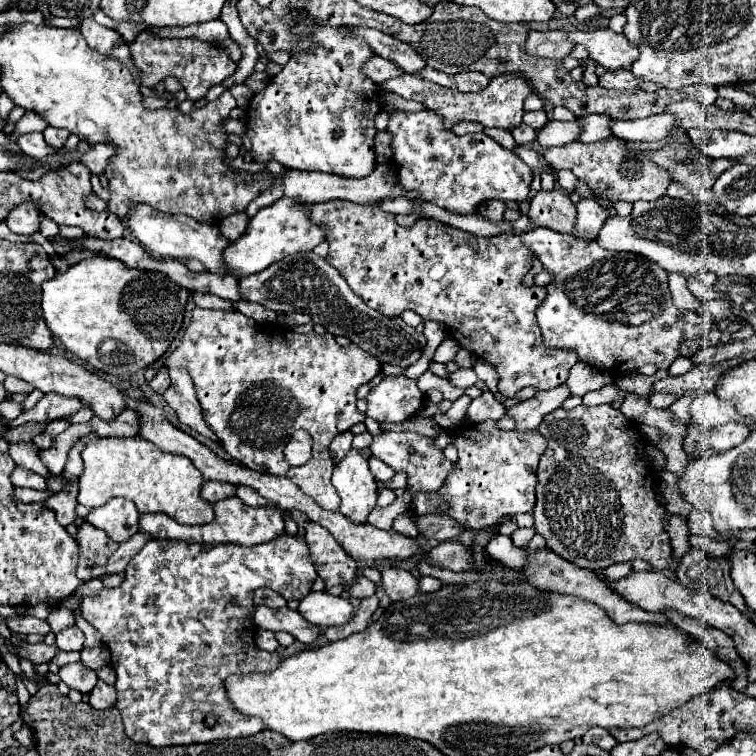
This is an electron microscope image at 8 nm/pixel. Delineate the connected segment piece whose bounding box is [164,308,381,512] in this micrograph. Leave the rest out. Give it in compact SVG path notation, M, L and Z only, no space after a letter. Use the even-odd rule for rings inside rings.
M195 308L191 324L187 326L180 346L167 358L164 366L189 370L189 376L197 390L197 398L203 408L205 422L217 434L223 448L231 458L235 458L235 462L257 472L287 476L319 506L331 512L339 510L339 496L331 484L331 472L335 464L329 456L329 444L337 434L365 420L365 414L357 412L355 392L361 384L373 380L381 372L381 364L375 356L363 352L357 344L339 346L331 334L299 334L291 328L267 328L259 326L253 318L247 318L241 312ZM297 428L303 428L311 434L313 456L307 464L293 468L285 464L283 448Z

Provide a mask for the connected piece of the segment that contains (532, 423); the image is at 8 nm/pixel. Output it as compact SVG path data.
M561 384L547 392L537 392L533 398L519 402L517 406L509 408L509 416L517 422L515 430L529 430L537 428L545 414L559 408L571 396L567 384Z

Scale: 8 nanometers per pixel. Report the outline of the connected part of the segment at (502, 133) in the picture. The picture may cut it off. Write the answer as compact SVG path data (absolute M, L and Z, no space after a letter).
M487 128L487 132L484 133L507 149L512 150L517 145L511 132L508 130L501 130L499 128Z

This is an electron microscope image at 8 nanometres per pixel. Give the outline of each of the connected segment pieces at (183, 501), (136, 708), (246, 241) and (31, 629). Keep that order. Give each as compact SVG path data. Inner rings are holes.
M101 438L89 442L81 456L85 468L79 476L79 504L87 508L103 506L109 498L121 496L133 500L141 514L163 512L179 524L207 524L215 518L213 506L201 500L203 474L181 454L167 454L143 438Z
M283 532L281 536L277 536L277 540L271 540L269 544L259 544L259 546L237 546L237 544L193 544L193 542L183 542L183 540L149 540L143 550L131 560L131 564L125 570L125 582L119 588L107 590L103 588L103 592L97 598L85 598L81 602L81 614L83 618L101 632L103 636L103 644L107 646L107 650L111 652L111 666L117 672L117 708L121 712L123 718L123 728L125 734L133 740L133 742L141 742L141 744L149 744L149 746L177 746L177 744L193 744L193 742L213 742L213 740L227 740L227 738L241 738L241 736L253 736L261 730L265 730L265 724L261 724L261 720L245 716L241 712L237 712L233 708L233 704L227 700L227 692L225 692L225 678L231 674L251 674L251 672L273 672L281 658L277 654L269 654L261 648L255 646L255 624L251 620L253 616L253 592L257 588L271 588L275 592L279 592L285 600L301 600L305 594L309 594L313 580L317 578L315 566L311 562L309 556L309 548L305 544L305 538L299 540L299 536L289 536L287 532ZM205 716L217 716L215 726L207 726L205 724Z
M281 198L275 204L261 208L251 220L245 234L231 242L225 250L225 266L237 278L255 274L265 270L267 266L283 260L285 256L293 256L297 252L309 252L317 244L325 240L325 230L311 222L309 204L293 204L289 198Z
M13 616L13 618L5 618L9 630L19 632L19 634L41 634L47 636L51 632L49 624L45 620L37 620L33 616Z

